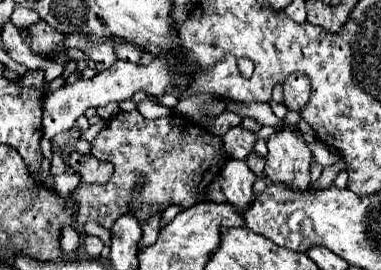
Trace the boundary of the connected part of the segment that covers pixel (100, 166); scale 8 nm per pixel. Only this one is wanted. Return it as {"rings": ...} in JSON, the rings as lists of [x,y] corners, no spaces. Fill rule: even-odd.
{"rings":[[[72,153],[68,159],[68,165],[76,175],[82,177],[84,183],[96,183],[96,185],[106,185],[112,177],[112,165],[108,161],[98,161],[96,157],[90,155],[80,155]]]}

